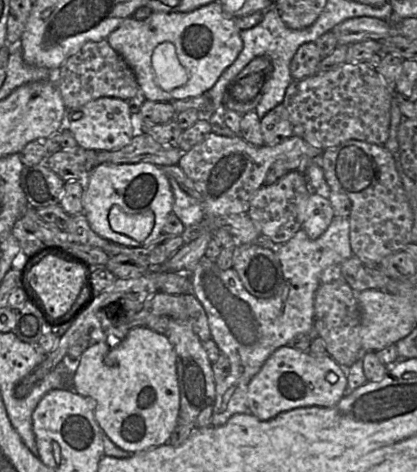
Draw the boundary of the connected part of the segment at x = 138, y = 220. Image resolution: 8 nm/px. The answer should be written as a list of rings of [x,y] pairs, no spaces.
[[[148,162],[102,163],[84,181],[83,213],[91,229],[102,238],[126,247],[148,246],[164,233],[173,203],[169,177],[161,167]]]

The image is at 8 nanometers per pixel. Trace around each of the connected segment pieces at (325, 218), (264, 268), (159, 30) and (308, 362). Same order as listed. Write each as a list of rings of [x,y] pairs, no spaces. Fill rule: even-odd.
[[[311,192],[304,210],[301,229],[306,232],[310,239],[317,239],[327,229],[334,216],[329,199]]]
[[[235,244],[232,268],[245,289],[256,298],[273,297],[283,283],[276,252],[258,244]]]
[[[222,3],[188,13],[153,11],[144,20],[129,17],[106,40],[133,70],[145,98],[156,102],[205,94],[243,49],[235,19],[223,10]]]
[[[288,345],[275,350],[248,384],[247,403],[250,413],[262,421],[270,420],[282,412],[301,407],[333,407],[345,395],[347,369],[341,367],[328,354],[313,355]],[[329,372],[337,375],[335,383],[327,381]]]

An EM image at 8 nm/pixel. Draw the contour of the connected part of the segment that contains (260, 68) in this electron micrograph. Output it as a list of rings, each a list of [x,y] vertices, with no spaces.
[[[268,57],[252,60],[226,87],[223,107],[240,115],[255,110],[272,72],[273,65]]]

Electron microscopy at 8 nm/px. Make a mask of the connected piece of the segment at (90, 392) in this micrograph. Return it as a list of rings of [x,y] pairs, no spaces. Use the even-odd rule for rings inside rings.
[[[136,326],[130,329],[118,345],[111,348],[106,341],[98,341],[86,348],[76,360],[77,368],[71,376],[71,388],[95,401],[95,420],[113,443],[129,452],[141,452],[168,443],[178,423],[180,394],[176,354],[165,334],[157,333],[148,326]],[[106,355],[116,365],[106,365]]]

